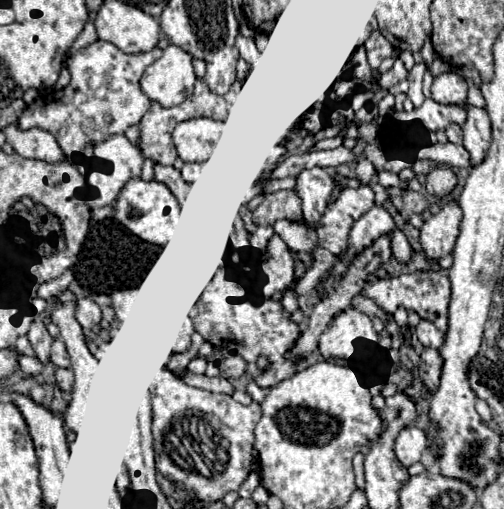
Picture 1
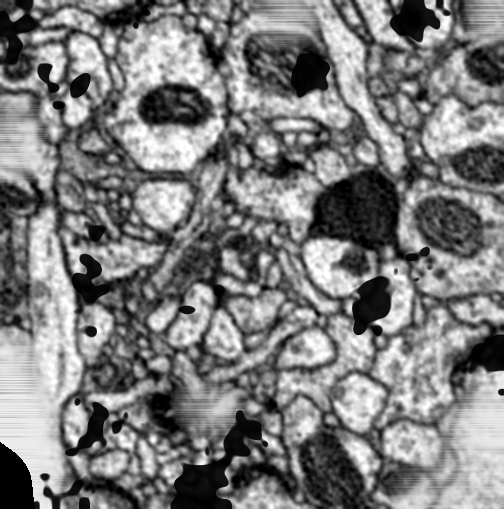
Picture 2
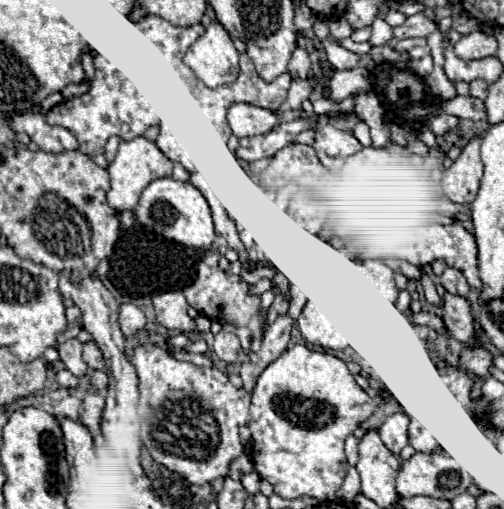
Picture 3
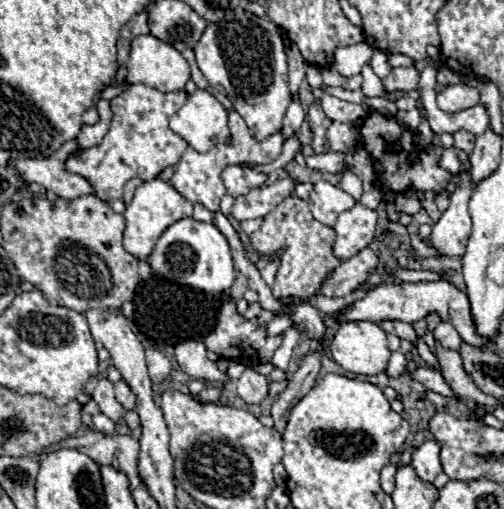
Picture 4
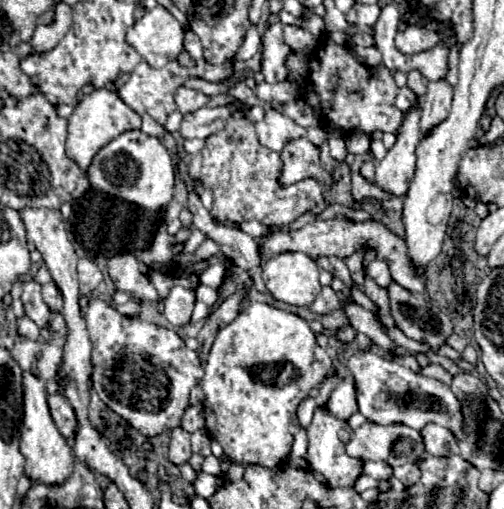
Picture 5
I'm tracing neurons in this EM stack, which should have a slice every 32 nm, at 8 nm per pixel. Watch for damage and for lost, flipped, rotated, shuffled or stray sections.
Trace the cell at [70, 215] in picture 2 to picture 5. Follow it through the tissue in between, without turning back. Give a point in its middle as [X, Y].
[379, 271]

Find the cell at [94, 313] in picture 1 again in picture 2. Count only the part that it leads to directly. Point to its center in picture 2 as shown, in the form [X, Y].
[365, 150]

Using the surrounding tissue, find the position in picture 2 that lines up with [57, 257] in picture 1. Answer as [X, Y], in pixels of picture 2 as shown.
[416, 201]

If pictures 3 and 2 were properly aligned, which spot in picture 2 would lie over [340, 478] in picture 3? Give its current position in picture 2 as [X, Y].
[121, 46]

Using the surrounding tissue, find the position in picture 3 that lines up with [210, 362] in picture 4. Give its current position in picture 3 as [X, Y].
[190, 316]

